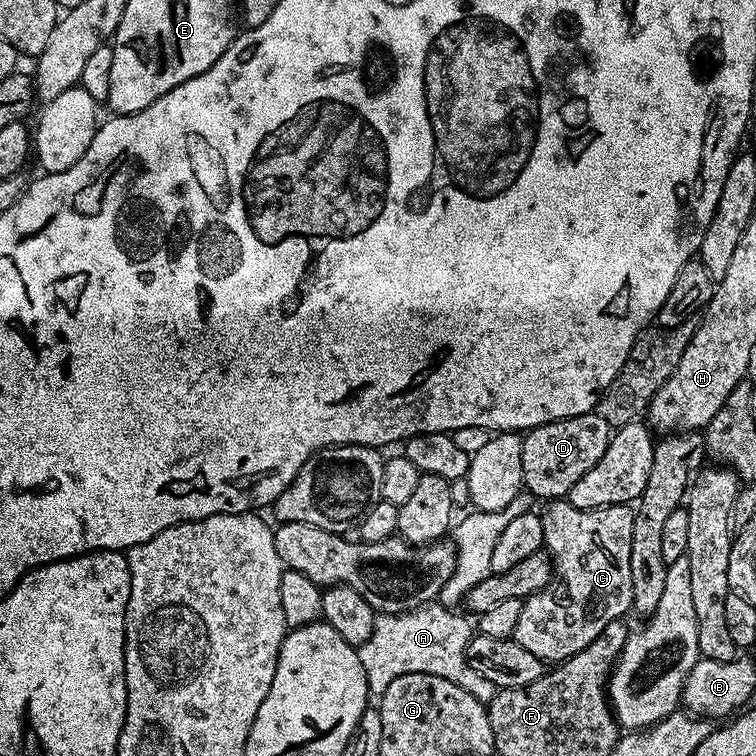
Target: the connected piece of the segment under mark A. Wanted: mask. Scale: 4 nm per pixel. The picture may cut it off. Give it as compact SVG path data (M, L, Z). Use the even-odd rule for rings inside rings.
M518 498L514 502L510 502L510 506L506 506L501 512L478 512L475 510L469 511L467 514L469 516L464 516L458 523L455 525L456 528L456 537L454 537L454 543L456 545L456 565L454 566L454 574L450 574L450 578L446 578L446 584L442 586L442 590L440 591L440 595L438 597L439 601L432 601L430 603L424 603L422 606L416 608L413 611L410 612L402 612L398 615L386 615L384 613L379 613L374 622L374 630L372 631L372 634L370 634L370 638L367 639L367 642L364 643L360 649L357 649L357 652L359 654L359 661L362 662L362 668L364 671L366 671L366 680L367 680L367 686L369 693L372 693L373 695L379 696L380 694L384 693L386 690L386 687L390 686L391 682L394 682L394 679L398 677L402 677L404 674L408 673L424 673L424 674L434 674L435 677L442 677L446 678L450 682L454 682L455 684L460 685L461 688L466 690L468 693L474 694L474 698L478 698L479 701L484 703L484 705L487 705L490 701L494 699L494 697L497 694L497 687L494 682L490 682L488 678L483 678L482 674L478 674L476 670L473 670L469 666L468 660L465 658L465 652L466 652L466 646L469 644L469 642L472 640L474 635L474 626L472 623L472 626L468 619L470 619L467 615L460 615L460 614L454 614L452 611L448 610L448 608L452 608L455 606L455 604L459 605L461 602L464 601L466 598L466 594L470 594L470 590L474 590L474 586L478 586L478 582L482 582L482 578L486 578L487 576L492 575L492 571L490 570L490 557L494 554L494 546L498 543L498 534L502 534L502 530L506 530L506 526L508 523L510 523L510 518L514 518L518 514L522 514L523 512L529 511L530 504L527 504L526 501L524 501L524 498Z

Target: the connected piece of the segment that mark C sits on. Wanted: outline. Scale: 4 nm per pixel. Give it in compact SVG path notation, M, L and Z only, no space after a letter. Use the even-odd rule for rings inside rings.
M567 498L550 500L539 513L544 527L544 548L552 557L552 580L524 601L512 639L534 658L555 666L586 650L606 626L615 620L624 620L632 612L630 590L630 534L634 534L634 511L627 504L611 504L605 508L579 508Z

